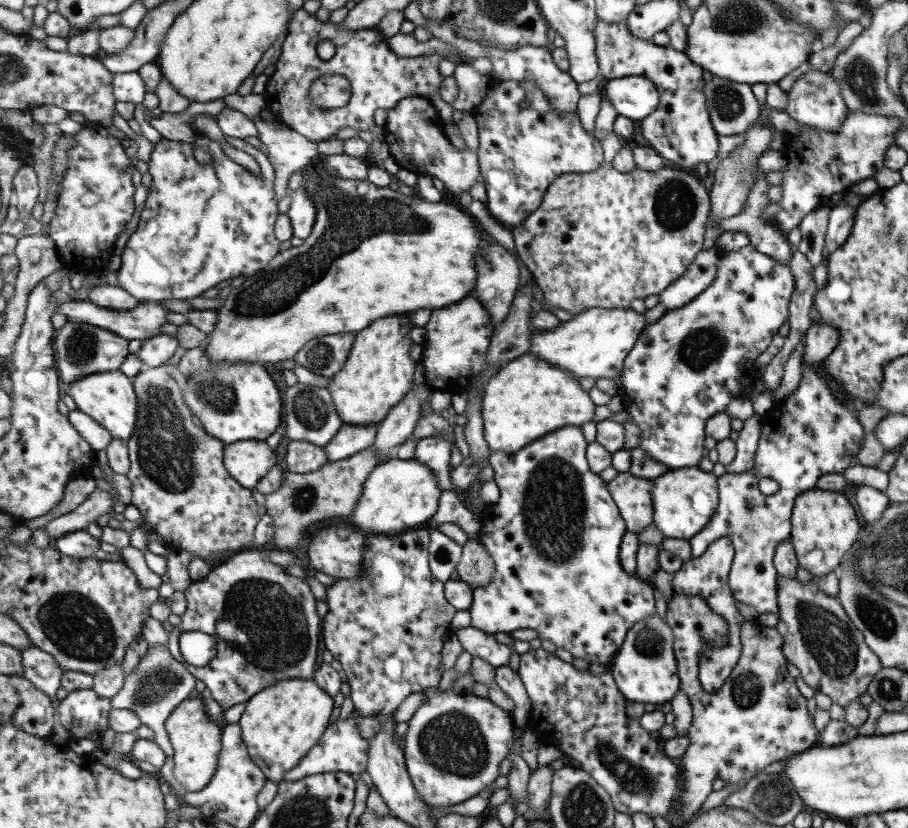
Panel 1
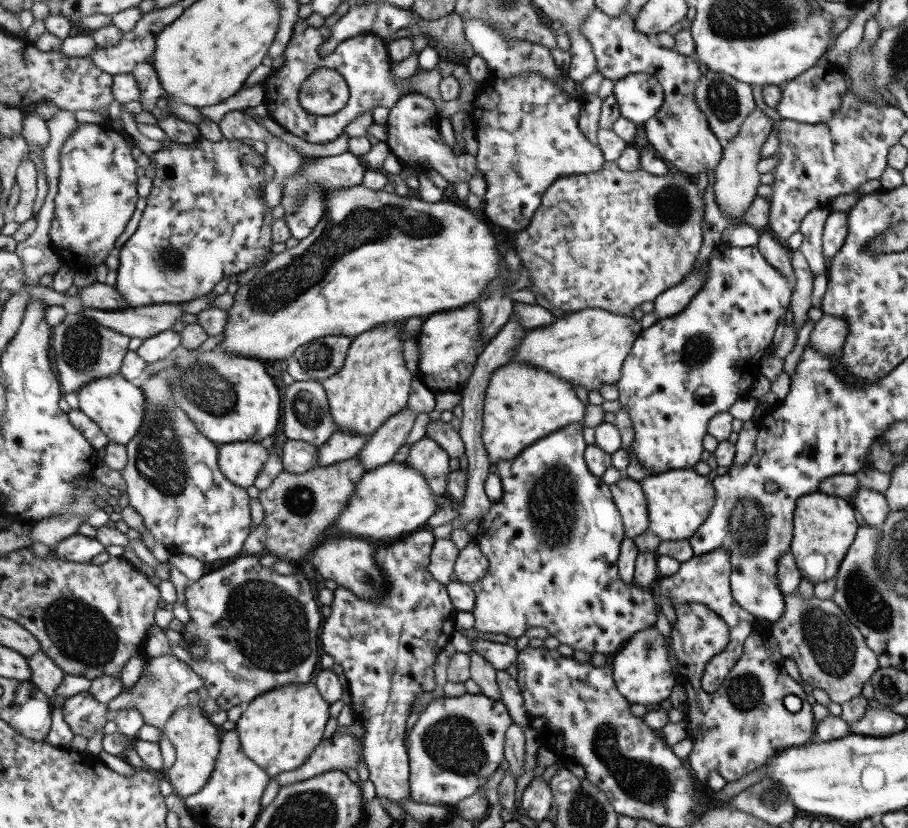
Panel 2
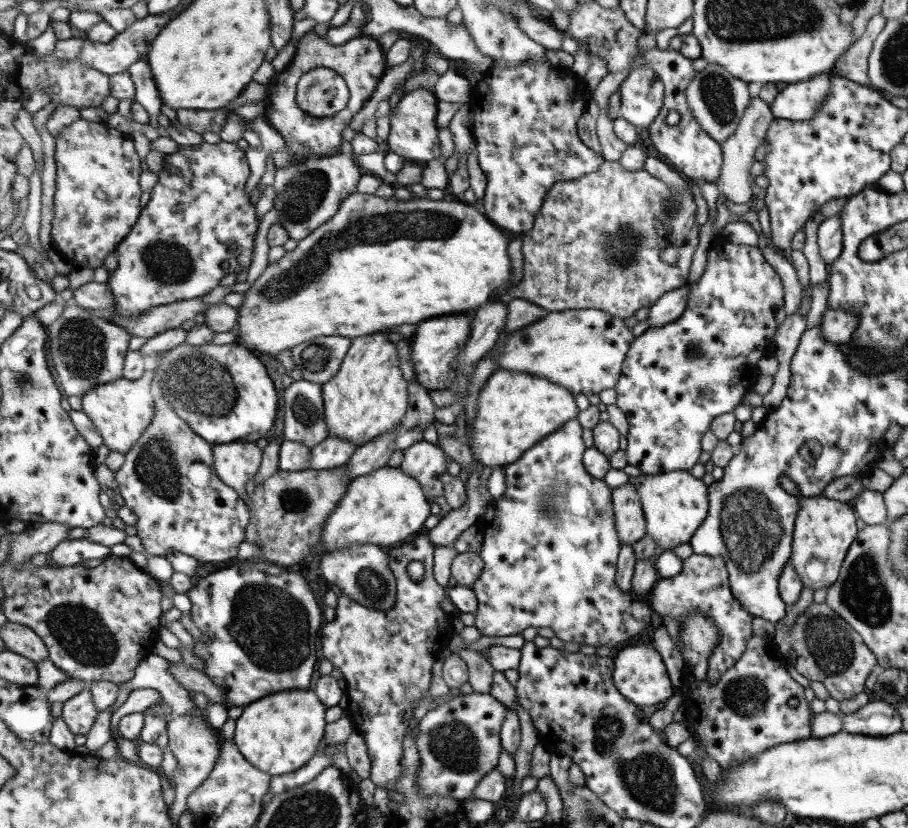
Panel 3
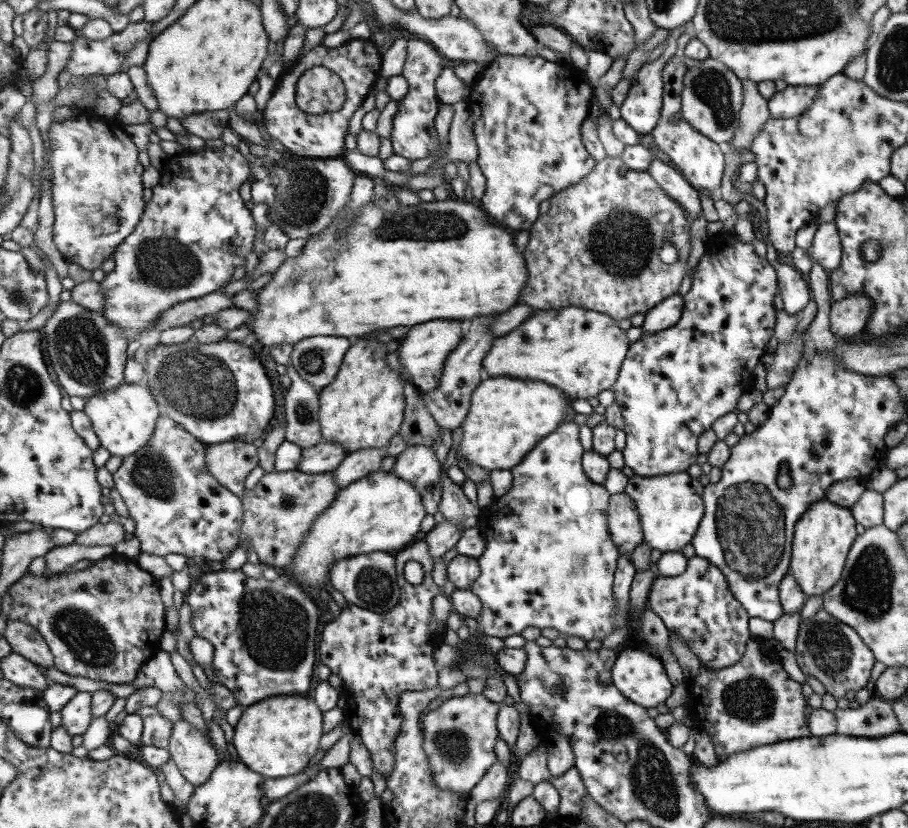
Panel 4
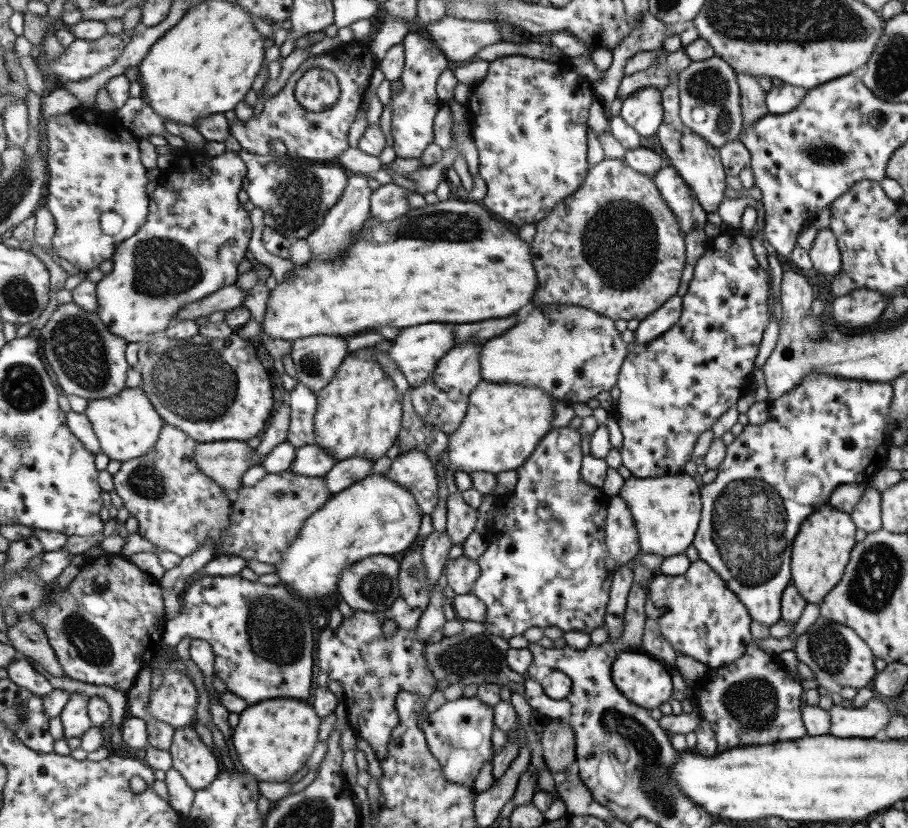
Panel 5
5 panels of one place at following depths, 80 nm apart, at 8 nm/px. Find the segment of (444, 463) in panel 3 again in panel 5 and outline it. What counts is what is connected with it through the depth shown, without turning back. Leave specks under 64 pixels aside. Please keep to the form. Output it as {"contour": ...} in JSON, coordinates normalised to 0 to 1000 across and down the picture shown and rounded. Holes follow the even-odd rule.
{"contour":[[[465,543],[439,548],[426,570],[431,580],[456,595],[467,621],[477,621],[483,609],[483,575],[479,559]]]}

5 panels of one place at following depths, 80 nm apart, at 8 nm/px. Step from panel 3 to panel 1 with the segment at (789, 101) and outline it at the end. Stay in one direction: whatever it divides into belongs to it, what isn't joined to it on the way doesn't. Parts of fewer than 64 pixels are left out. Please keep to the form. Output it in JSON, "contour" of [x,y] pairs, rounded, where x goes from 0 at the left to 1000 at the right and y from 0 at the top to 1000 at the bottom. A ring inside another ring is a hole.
{"contour":[[[891,83],[883,88],[866,111],[867,126],[862,130],[873,145],[877,145],[881,151],[888,151],[907,157],[909,159],[922,159],[925,156],[926,149],[932,144],[933,130],[926,118],[926,110],[919,94],[913,87],[902,87],[901,85]]]}

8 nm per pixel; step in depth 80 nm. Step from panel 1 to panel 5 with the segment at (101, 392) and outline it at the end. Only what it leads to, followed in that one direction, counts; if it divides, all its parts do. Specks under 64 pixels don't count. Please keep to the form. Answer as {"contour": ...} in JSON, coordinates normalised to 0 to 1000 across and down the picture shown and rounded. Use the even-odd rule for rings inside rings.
{"contour":[[[155,467],[138,469],[133,476],[122,481],[101,483],[97,488],[95,501],[102,512],[105,523],[112,537],[112,546],[121,556],[134,559],[165,548],[178,529],[183,508],[175,500],[165,478]]]}

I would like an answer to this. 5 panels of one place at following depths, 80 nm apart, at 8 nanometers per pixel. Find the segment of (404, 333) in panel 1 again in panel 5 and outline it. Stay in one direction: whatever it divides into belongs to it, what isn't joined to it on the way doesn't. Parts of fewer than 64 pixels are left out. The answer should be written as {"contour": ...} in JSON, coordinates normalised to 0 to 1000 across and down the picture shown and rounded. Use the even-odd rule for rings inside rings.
{"contour":[[[415,418],[384,428],[362,466],[349,473],[348,536],[363,543],[371,558],[393,551],[416,557],[439,534],[444,483],[434,457],[413,435],[413,423]]]}

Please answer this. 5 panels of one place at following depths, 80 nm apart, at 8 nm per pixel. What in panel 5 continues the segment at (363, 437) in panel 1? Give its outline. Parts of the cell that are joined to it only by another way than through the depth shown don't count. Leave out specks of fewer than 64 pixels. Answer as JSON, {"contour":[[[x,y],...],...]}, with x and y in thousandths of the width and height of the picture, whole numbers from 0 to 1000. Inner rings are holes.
{"contour":[[[349,536],[338,537],[328,542],[320,569],[334,575],[358,576],[370,559],[363,543]]]}

